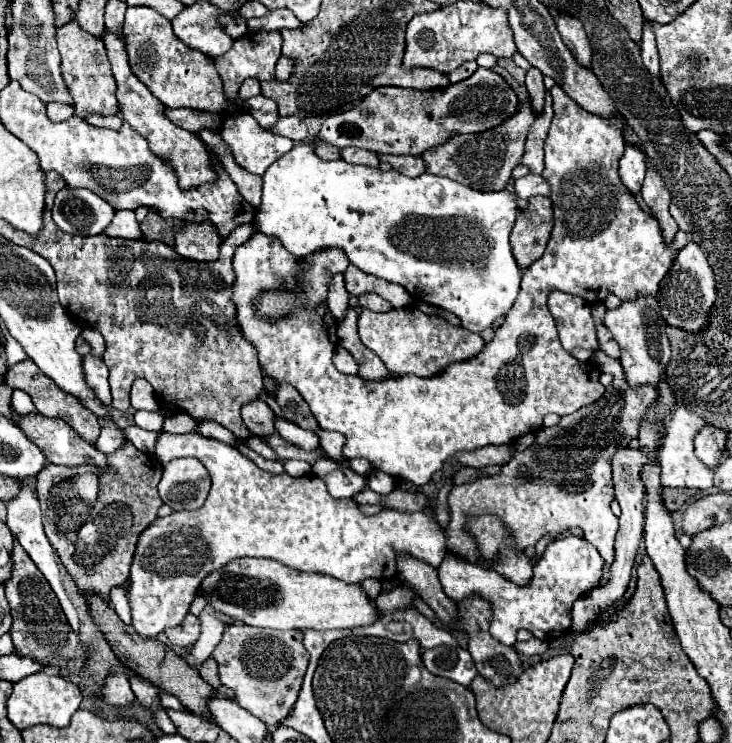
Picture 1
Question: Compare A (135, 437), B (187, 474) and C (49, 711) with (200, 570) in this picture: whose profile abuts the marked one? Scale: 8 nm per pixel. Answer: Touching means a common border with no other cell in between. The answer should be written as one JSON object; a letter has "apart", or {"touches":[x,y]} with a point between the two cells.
{"A":{"touches":[155,443]},"B":{"touches":[205,469]},"C":"apart"}

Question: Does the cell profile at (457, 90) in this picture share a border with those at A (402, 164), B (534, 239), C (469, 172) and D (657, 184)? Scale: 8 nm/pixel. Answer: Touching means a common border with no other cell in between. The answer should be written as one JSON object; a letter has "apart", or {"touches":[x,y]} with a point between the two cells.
{"A":{"touches":[401,154]},"B":"apart","C":{"touches":[470,133]},"D":"apart"}

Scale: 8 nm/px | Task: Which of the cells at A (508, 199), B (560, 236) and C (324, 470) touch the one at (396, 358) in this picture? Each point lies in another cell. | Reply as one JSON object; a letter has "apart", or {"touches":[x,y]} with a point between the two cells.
{"A":{"touches":[469,330]},"B":{"touches":[441,370]},"C":"apart"}

